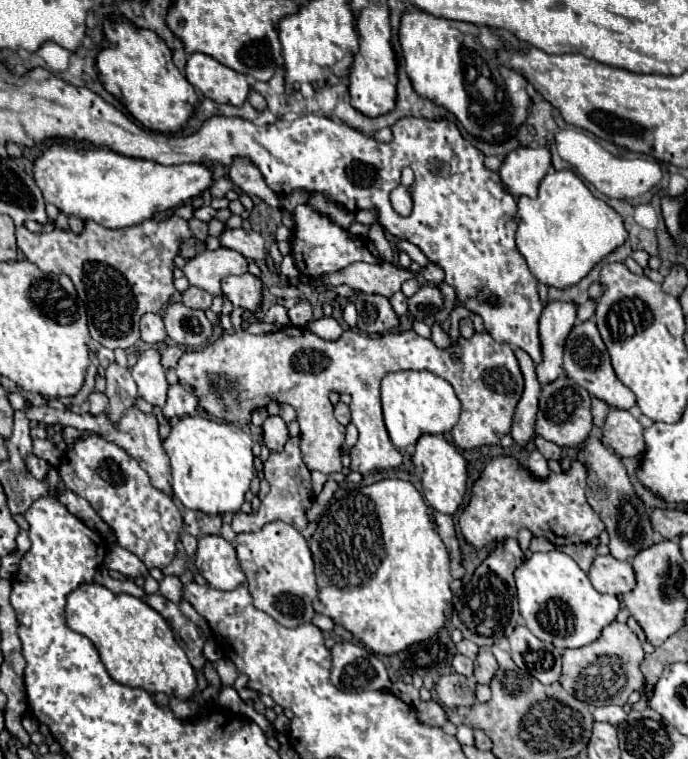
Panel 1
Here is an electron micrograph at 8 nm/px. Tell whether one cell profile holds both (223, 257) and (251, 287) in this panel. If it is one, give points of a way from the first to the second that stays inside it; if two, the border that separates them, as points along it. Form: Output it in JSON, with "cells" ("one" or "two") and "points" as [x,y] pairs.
{"cells":"two","points":[[222,295],[221,281],[225,279],[225,277],[231,275],[242,275],[246,272],[249,272]]}

